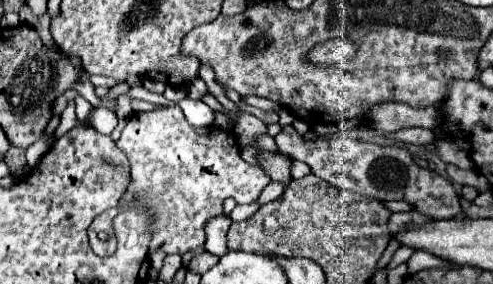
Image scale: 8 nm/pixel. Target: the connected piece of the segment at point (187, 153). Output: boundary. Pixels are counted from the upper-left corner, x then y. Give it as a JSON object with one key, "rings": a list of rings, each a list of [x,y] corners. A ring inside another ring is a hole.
{"rings":[[[169,105],[145,113],[133,113],[117,141],[117,147],[127,155],[131,165],[131,183],[123,195],[125,203],[141,205],[147,213],[151,213],[147,215],[151,221],[149,253],[163,251],[167,255],[183,255],[187,251],[197,251],[205,245],[203,225],[211,217],[221,215],[223,199],[233,197],[237,203],[253,203],[265,189],[265,185],[271,183],[271,177],[261,167],[253,167],[241,159],[239,145],[233,133],[215,127],[197,129],[189,125],[179,105]]]}

